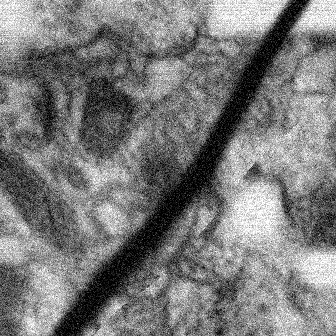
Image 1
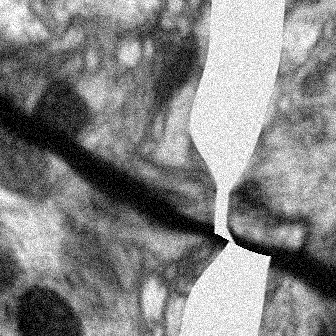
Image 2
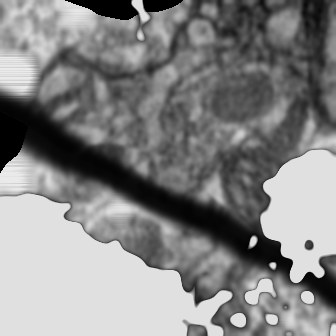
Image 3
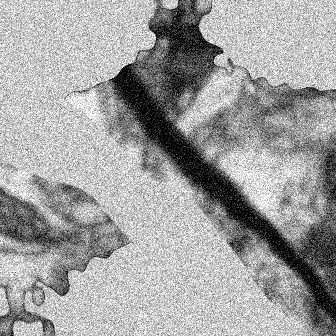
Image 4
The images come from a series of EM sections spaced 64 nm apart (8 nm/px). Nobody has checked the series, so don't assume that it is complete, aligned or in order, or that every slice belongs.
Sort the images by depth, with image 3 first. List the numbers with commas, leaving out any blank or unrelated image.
3, 1, 2, 4

